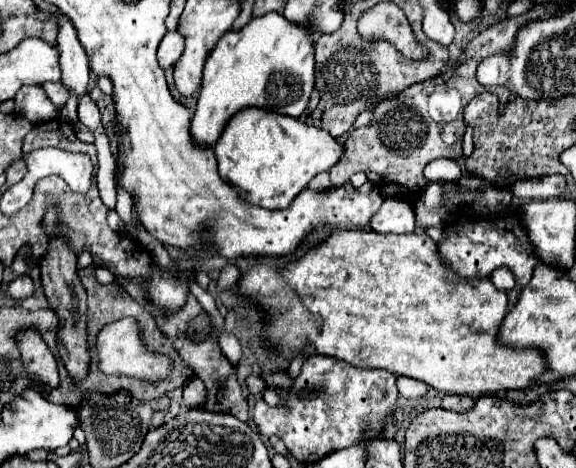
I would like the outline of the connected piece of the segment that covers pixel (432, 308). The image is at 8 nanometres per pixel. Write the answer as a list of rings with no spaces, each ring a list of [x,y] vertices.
[[[335,231],[323,245],[319,245],[315,251],[303,255],[299,261],[291,263],[285,273],[275,271],[273,267],[265,265],[255,265],[249,267],[247,275],[239,281],[239,289],[245,295],[253,295],[257,303],[269,313],[269,343],[277,353],[285,353],[285,357],[297,357],[297,353],[303,349],[307,341],[313,343],[319,355],[331,355],[337,359],[343,359],[355,367],[377,367],[385,369],[393,375],[405,375],[413,377],[419,381],[425,381],[429,387],[443,391],[443,393],[455,393],[455,395],[469,395],[469,397],[479,397],[485,393],[495,393],[495,391],[507,391],[507,389],[527,389],[535,383],[537,375],[543,375],[547,371],[547,357],[541,353],[541,349],[535,347],[525,347],[525,349],[513,349],[507,345],[497,343],[499,327],[505,319],[507,313],[507,293],[497,289],[489,277],[483,279],[463,279],[457,275],[453,269],[445,267],[445,263],[439,257],[439,247],[437,243],[423,231],[419,233],[407,233],[407,235],[383,235],[377,231]]]

